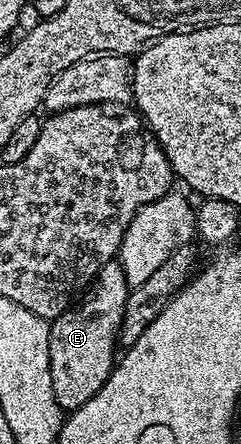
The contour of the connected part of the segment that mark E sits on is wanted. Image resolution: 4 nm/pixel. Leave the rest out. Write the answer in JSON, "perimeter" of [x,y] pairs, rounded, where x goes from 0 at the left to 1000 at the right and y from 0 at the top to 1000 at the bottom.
{"perimeter":[[[490,583],[456,586],[394,619],[353,676],[207,723],[203,802],[224,896],[270,928],[332,919],[432,867],[485,806],[490,752],[544,642]]]}

